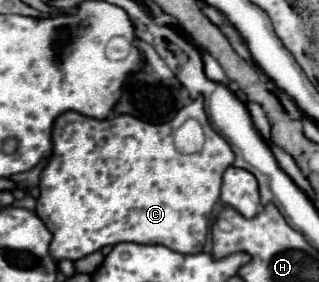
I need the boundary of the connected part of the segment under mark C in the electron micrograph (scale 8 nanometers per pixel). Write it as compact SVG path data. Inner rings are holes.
M203 96L195 98L189 106L181 108L177 112L177 116L171 120L171 122L165 122L165 124L147 124L135 116L119 116L119 118L109 118L109 120L93 120L93 118L85 118L77 112L65 112L61 114L57 120L55 120L55 126L53 126L53 156L49 158L43 174L41 174L41 198L37 202L37 216L47 224L47 228L51 230L53 234L53 240L49 244L49 252L51 256L59 262L59 260L79 260L95 250L101 250L103 246L113 246L113 244L119 244L119 242L137 242L137 244L161 244L161 246L167 246L175 252L181 252L181 254L197 254L203 250L203 244L205 244L205 238L207 238L207 228L209 228L209 216L211 216L211 210L219 198L219 190L221 190L221 176L223 172L233 164L235 160L235 154L231 150L231 146L227 144L225 138L221 138L209 124L207 120L207 114L205 114L205 108L203 108ZM189 118L195 118L201 122L203 130L205 130L205 144L199 152L193 152L193 154L181 154L177 152L175 148L175 142L173 142L173 134L175 130ZM103 126L113 126L117 128L119 136L113 136L109 138L109 142L99 142L99 130Z

